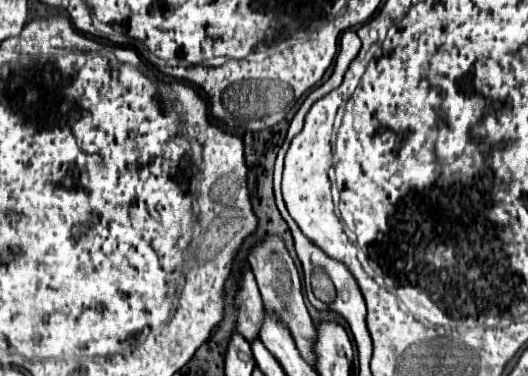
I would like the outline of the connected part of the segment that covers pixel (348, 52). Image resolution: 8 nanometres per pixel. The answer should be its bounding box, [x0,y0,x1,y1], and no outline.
[332,30,360,86]

